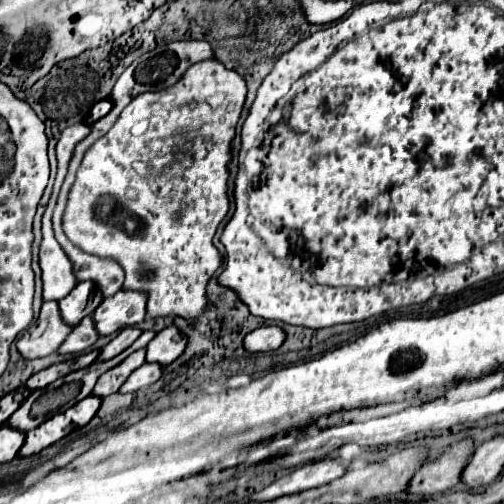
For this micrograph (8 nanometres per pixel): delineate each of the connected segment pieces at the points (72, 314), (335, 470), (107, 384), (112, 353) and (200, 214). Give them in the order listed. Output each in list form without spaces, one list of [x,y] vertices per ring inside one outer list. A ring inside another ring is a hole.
[[[78,283],[70,295],[60,299],[60,315],[62,319],[74,327],[78,321],[82,321],[86,315],[92,315],[94,309],[102,303],[102,295],[98,295],[98,289],[94,283]]]
[[[320,461],[320,463],[304,465],[296,471],[292,471],[290,475],[276,479],[266,489],[254,493],[250,497],[250,501],[274,501],[274,499],[290,495],[290,493],[300,493],[304,489],[326,485],[332,479],[342,477],[346,473],[346,469],[348,469],[348,463],[340,463],[340,461]]]
[[[140,349],[140,351],[134,351],[132,355],[128,355],[120,365],[116,365],[114,369],[106,371],[94,385],[94,391],[92,395],[94,397],[108,397],[112,393],[116,393],[120,389],[120,385],[128,379],[128,375],[138,369],[140,365],[144,365],[144,355],[146,355],[146,349]]]
[[[134,327],[122,329],[108,345],[104,345],[104,347],[100,349],[100,355],[98,355],[96,361],[108,361],[108,359],[116,357],[116,355],[122,353],[126,347],[130,347],[140,333],[142,333],[142,331],[140,331],[140,329],[134,329]]]
[[[206,59],[192,65],[168,89],[136,95],[124,107],[114,127],[84,153],[76,181],[68,193],[62,229],[78,249],[102,259],[114,259],[122,267],[126,275],[122,289],[146,293],[146,311],[152,319],[174,315],[194,323],[208,309],[206,287],[212,275],[222,267],[222,255],[212,241],[218,225],[230,209],[228,165],[232,161],[232,141],[236,137],[236,125],[244,109],[246,91],[246,81],[236,71],[226,69],[218,59]],[[178,149],[188,149],[194,153],[194,167],[182,171],[168,191],[148,187],[148,179],[140,175],[138,165],[148,163],[158,155],[176,153]],[[106,185],[112,191],[108,197]]]

